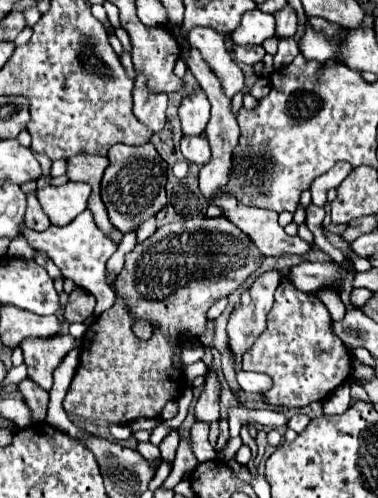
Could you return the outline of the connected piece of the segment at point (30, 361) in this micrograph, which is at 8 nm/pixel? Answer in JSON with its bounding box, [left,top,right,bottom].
[20,334,80,392]

